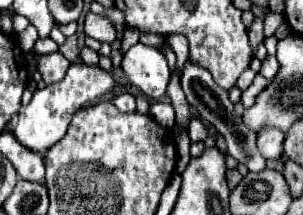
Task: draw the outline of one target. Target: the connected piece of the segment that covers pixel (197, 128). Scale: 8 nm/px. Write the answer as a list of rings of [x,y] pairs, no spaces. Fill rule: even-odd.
[[[192,119],[188,125],[188,133],[190,133],[192,141],[204,141],[208,137],[208,131],[206,131],[202,119]]]

